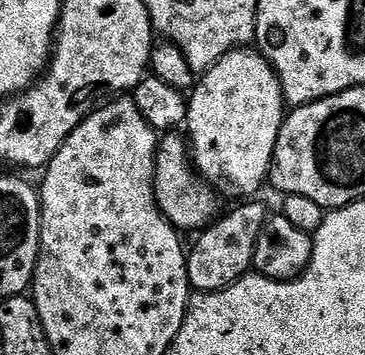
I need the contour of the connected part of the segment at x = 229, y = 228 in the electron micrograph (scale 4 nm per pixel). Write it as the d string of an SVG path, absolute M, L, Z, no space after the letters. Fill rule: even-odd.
M249 202L225 214L206 227L196 237L195 246L188 251L187 271L194 291L207 293L223 290L248 273L254 265L257 237L268 220L269 211L259 202Z

